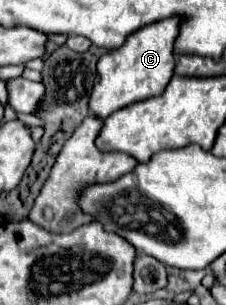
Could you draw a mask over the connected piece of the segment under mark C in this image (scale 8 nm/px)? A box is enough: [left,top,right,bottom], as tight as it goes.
[91,19,177,119]

